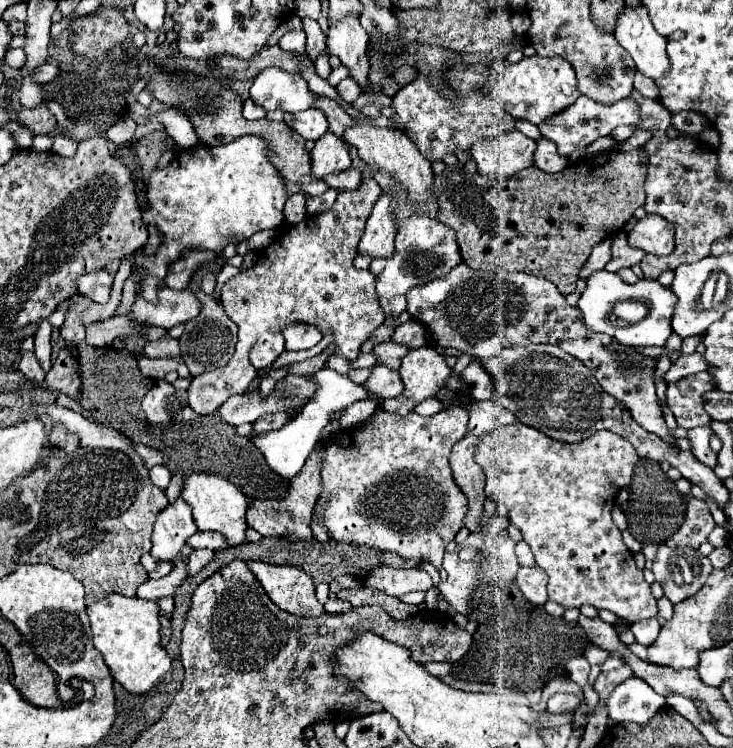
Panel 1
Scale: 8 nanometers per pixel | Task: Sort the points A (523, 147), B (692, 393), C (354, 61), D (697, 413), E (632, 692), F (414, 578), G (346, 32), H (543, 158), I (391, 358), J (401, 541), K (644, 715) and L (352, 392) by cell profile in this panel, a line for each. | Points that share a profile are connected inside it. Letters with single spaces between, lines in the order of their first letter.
A
B D
C G
E K
F
H
I
J
L

